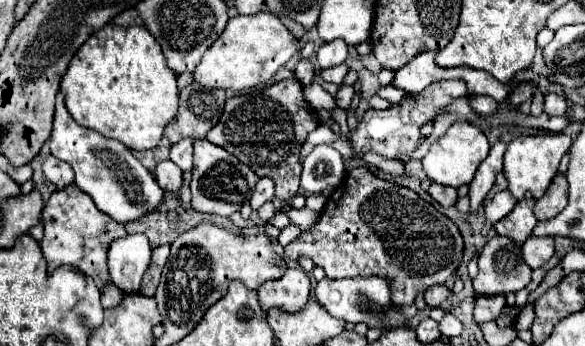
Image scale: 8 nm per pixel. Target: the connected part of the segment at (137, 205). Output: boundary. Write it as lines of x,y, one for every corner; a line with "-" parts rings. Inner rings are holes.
56,95
54,127
50,135
50,151
54,157
72,165
76,173
76,185
88,193
96,207
112,219
126,223
154,211
162,201
162,189
154,175
132,155
132,151
120,141
106,139
104,135
78,125
64,105
64,95

